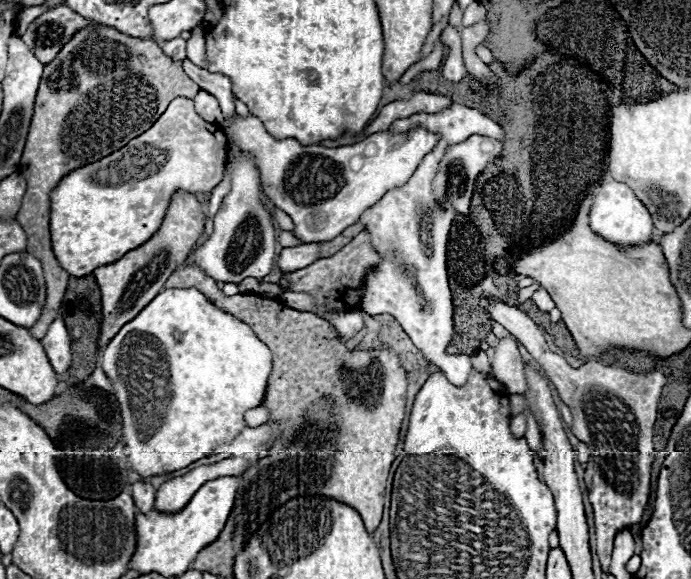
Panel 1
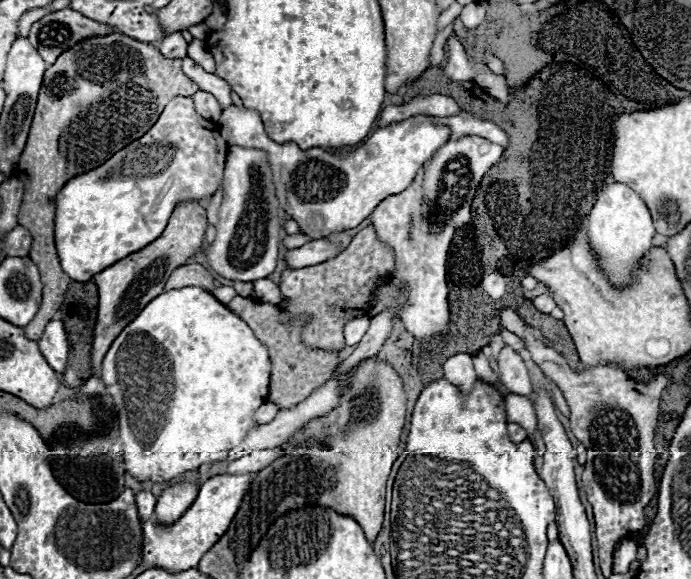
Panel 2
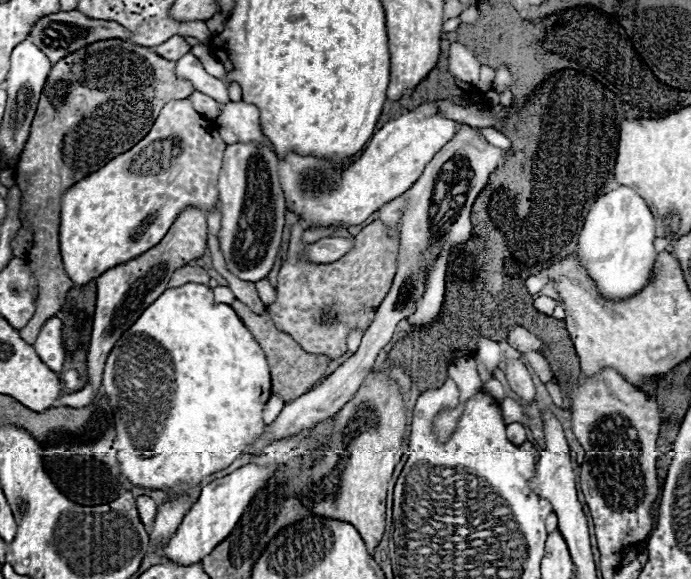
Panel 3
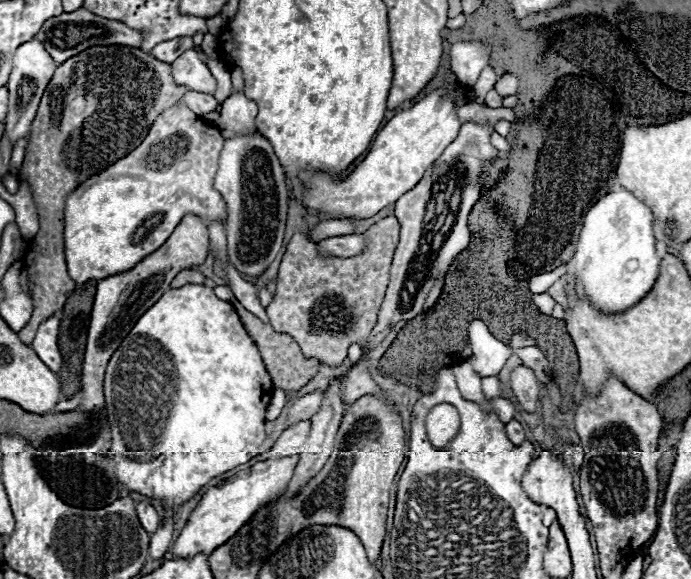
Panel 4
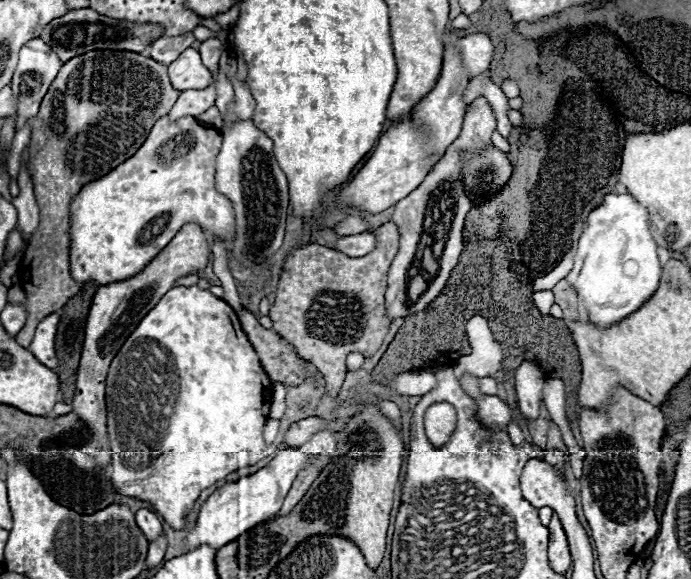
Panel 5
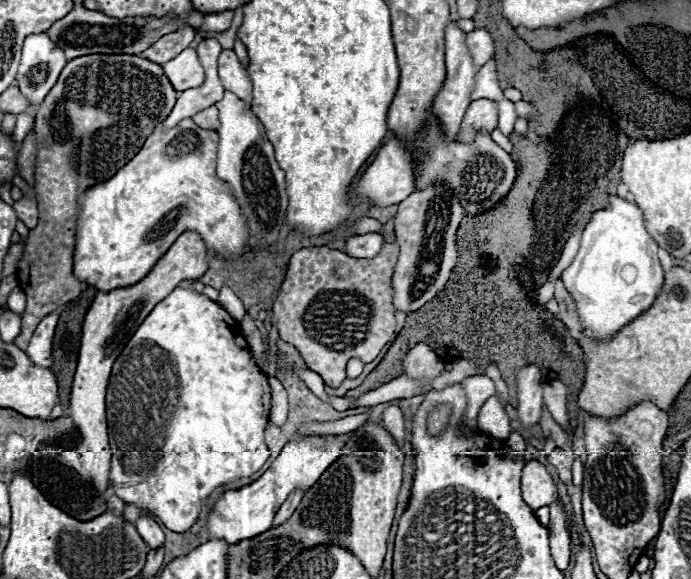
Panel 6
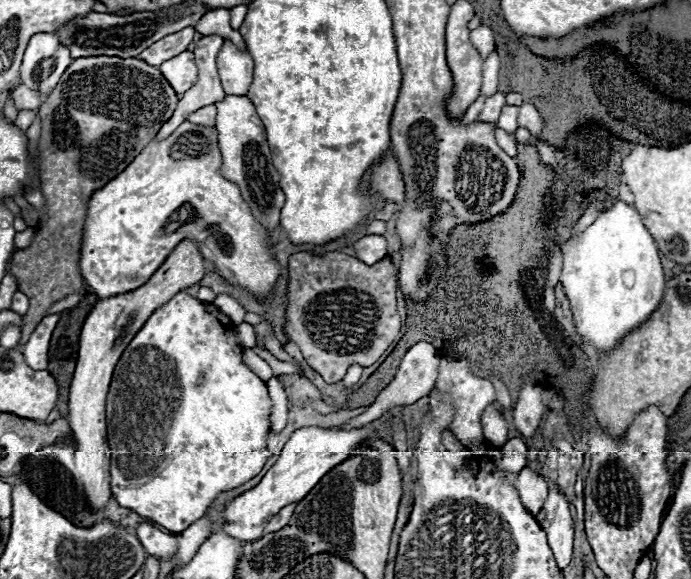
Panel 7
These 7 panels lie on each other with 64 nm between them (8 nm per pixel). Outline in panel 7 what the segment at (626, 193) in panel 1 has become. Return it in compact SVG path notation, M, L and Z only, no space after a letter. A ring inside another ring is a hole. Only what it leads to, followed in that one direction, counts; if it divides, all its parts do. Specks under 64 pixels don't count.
M614 200L610 210L600 212L598 218L582 232L582 236L574 244L566 242L562 246L562 256L564 256L564 264L562 264L560 282L564 286L564 294L570 300L576 330L580 336L584 336L582 340L594 346L596 352L600 354L610 352L622 340L624 334L646 322L664 296L666 276L662 272L654 238L644 228L638 210L622 200Z

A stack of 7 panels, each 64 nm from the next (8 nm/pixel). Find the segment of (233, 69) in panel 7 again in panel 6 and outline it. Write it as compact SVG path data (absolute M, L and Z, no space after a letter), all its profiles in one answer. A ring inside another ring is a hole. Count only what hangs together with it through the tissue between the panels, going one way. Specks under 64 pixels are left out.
M222 50L218 60L218 74L226 90L232 90L240 100L244 100L246 108L252 106L252 82L248 72L240 66L234 50Z

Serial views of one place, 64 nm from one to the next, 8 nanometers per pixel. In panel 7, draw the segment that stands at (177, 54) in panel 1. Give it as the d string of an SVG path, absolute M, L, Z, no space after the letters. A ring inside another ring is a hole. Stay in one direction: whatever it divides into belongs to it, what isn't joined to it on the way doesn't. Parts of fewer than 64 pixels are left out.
M186 26L184 30L180 32L174 32L170 36L164 36L162 40L154 42L150 48L146 48L138 58L152 64L152 66L160 66L162 62L174 58L176 54L184 52L188 48L188 44L192 42L192 36L194 36L194 28L192 26Z

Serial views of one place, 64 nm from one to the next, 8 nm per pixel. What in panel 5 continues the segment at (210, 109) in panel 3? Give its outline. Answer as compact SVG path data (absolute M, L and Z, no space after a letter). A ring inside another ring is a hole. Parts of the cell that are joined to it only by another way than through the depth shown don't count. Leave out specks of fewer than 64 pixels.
M214 84L204 88L204 90L184 90L180 94L178 102L174 104L174 108L170 110L170 118L180 118L184 114L198 116L198 114L206 112L208 108L212 108L214 100L216 100Z

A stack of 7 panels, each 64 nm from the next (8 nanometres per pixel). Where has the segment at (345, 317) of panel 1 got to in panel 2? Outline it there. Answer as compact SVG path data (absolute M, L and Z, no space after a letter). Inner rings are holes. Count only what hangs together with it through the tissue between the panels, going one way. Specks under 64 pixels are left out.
M360 316L360 318L352 318L344 324L344 338L348 344L356 344L360 342L360 338L364 336L364 330L368 330L368 318Z

